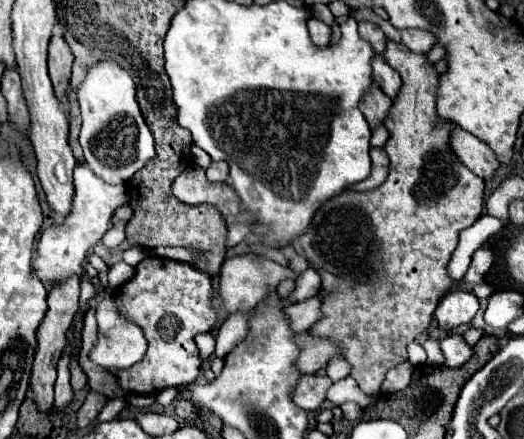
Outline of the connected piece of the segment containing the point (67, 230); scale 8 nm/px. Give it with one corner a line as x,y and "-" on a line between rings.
88,166
74,168
74,202
72,212
58,228
46,228
40,236
36,260
34,260
34,274
38,280
62,282
72,274
84,274
82,260
86,252
96,246
106,230
110,228
110,218
116,208
130,204
130,196
124,186
106,184
102,178
92,174

